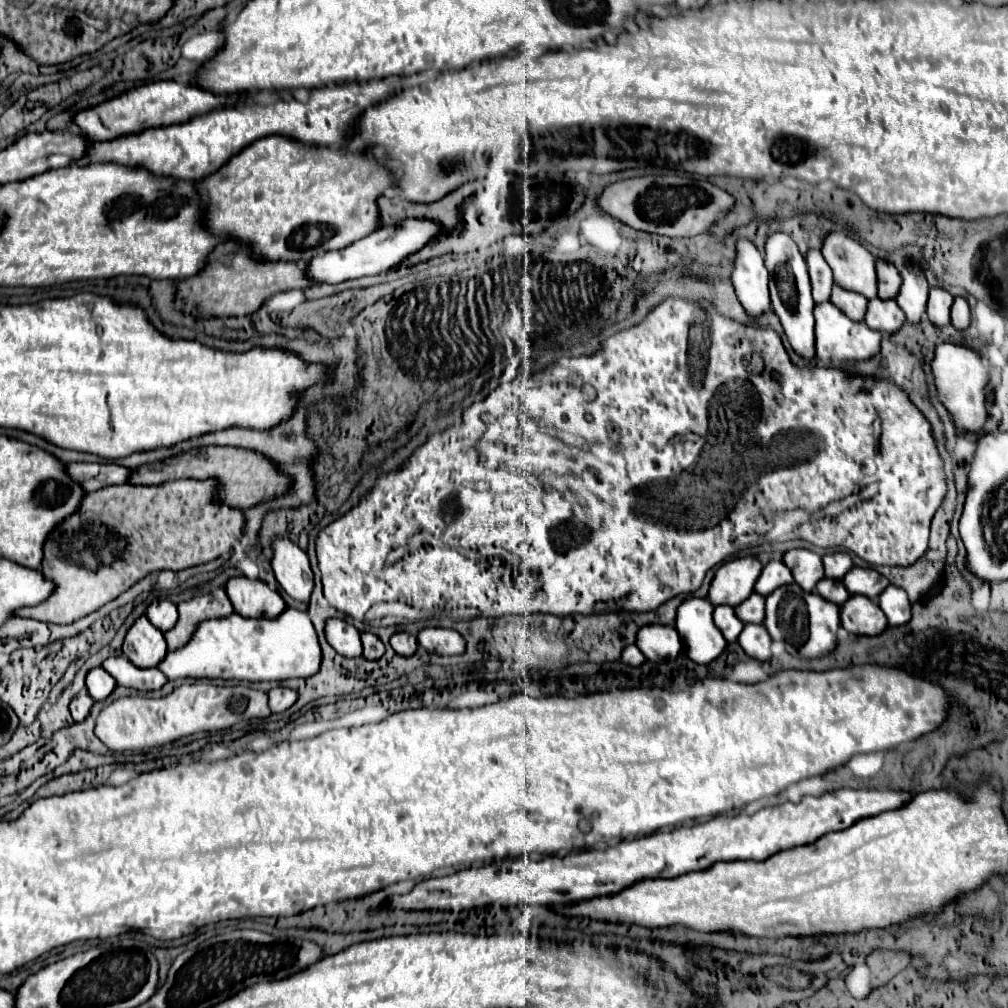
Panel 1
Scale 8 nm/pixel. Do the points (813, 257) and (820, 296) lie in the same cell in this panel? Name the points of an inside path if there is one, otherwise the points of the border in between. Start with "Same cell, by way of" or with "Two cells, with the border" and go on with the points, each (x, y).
Same cell, by way of (826, 271), (822, 294)

